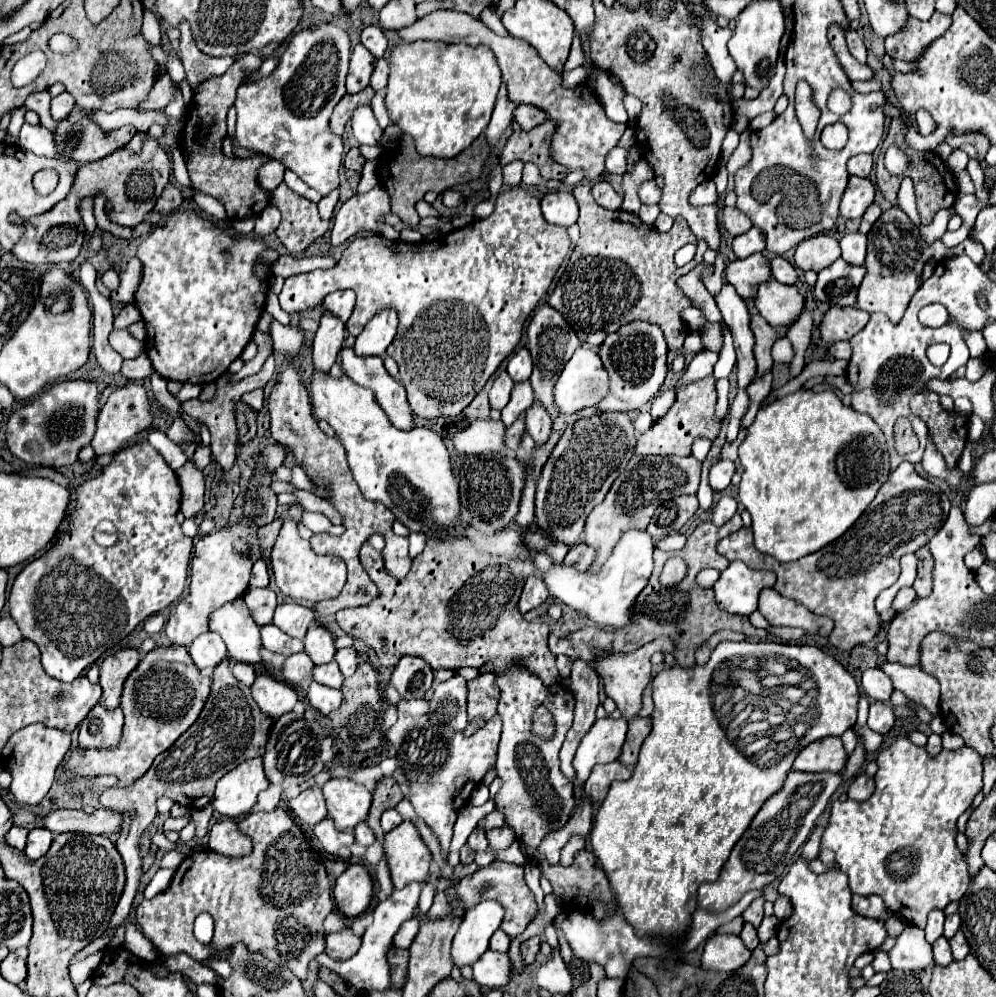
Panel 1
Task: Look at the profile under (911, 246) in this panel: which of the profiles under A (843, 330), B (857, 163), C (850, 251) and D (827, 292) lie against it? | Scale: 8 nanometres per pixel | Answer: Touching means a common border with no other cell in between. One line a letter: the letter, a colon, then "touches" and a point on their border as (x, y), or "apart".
A: touches (862, 309)
B: apart
C: touches (865, 249)
D: touches (860, 284)

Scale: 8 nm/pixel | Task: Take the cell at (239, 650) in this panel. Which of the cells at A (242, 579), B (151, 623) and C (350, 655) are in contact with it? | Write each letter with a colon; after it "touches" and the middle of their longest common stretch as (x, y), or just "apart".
A: touches (218, 609)
B: apart
C: apart

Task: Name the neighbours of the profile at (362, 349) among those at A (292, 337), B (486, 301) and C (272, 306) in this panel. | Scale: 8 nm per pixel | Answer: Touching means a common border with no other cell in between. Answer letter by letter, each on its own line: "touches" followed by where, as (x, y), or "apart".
A: apart
B: touches (374, 316)
C: apart

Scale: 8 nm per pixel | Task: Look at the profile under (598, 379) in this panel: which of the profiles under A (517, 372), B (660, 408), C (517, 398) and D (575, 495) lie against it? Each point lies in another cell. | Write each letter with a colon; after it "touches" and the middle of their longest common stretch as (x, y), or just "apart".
A: apart
B: apart
C: apart
D: touches (583, 407)

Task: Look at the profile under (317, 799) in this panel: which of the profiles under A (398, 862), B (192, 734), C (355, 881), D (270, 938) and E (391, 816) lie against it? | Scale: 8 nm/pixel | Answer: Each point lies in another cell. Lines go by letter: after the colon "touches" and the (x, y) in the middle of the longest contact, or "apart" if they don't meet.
A: apart
B: apart
C: apart
D: touches (294, 817)
E: apart

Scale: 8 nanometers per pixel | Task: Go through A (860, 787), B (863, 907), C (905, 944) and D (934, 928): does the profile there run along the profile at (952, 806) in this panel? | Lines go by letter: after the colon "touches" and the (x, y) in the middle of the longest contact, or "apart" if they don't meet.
A: touches (870, 796)
B: touches (876, 895)
C: touches (916, 925)
D: touches (929, 913)

